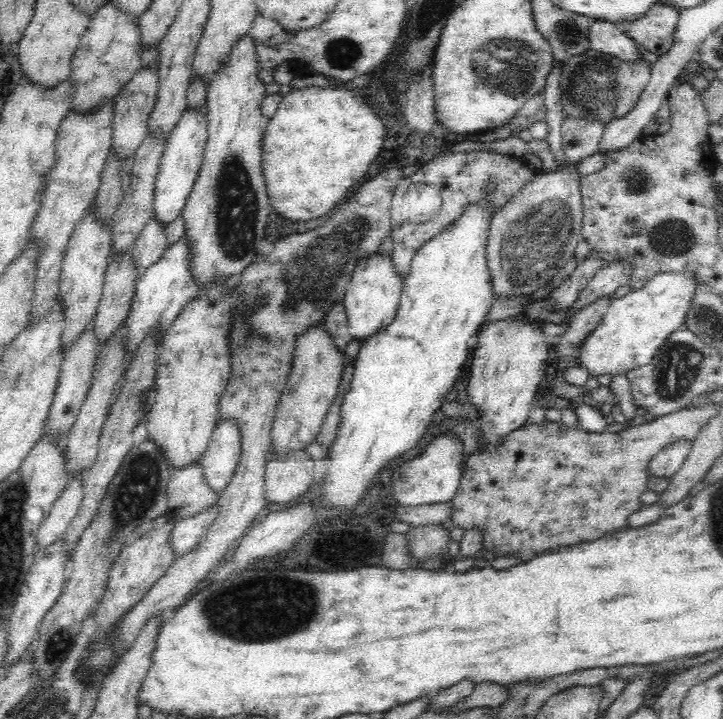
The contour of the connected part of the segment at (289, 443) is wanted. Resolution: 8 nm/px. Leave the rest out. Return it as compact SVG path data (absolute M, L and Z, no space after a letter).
M321 327L312 328L302 334L295 344L293 366L282 389L268 432L270 444L266 450L266 464L272 459L293 452L305 451L316 440L327 411L338 393L344 359L333 348L329 336Z

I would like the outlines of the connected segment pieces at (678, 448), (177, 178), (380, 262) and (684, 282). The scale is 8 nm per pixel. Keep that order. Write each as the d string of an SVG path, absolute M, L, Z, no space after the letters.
M680 441L663 448L648 462L647 474L649 477L670 479L680 471L683 462L690 454L691 442Z
M188 110L185 111L172 134L167 138L158 164L154 182L154 200L152 200L152 219L158 221L164 228L168 224L172 224L186 206L203 163L207 138L204 113L190 115Z
M376 254L358 263L342 302L346 313L347 330L354 344L364 346L372 336L386 331L398 310L402 289L402 281L394 273L389 257Z
M695 270L658 272L646 281L644 288L630 291L626 295L612 300L600 324L586 340L581 367L588 369L591 375L598 377L604 374L627 374L632 368L649 364L671 334L685 327L688 311L700 285L702 285L702 279Z

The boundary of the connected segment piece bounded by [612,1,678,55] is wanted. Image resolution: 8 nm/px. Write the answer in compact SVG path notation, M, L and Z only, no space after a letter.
M666 2L652 4L644 14L626 20L614 20L619 32L651 55L663 52L672 44L672 32L678 10Z

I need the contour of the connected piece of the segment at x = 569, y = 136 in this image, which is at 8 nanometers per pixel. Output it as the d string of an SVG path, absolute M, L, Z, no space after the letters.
M568 119L561 129L563 151L569 163L574 164L599 152L604 134L604 125L600 125L600 121Z

